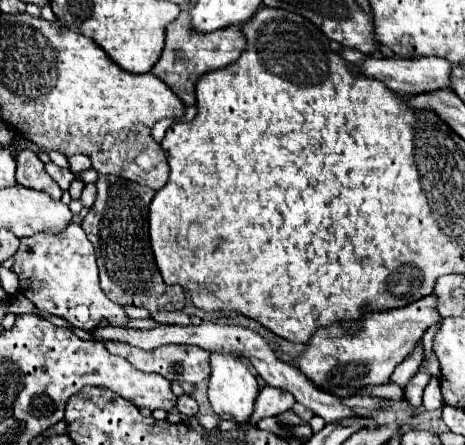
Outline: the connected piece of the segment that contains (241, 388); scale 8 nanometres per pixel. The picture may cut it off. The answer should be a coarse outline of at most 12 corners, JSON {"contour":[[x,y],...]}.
{"contour":[[209,353],[209,403],[247,423],[259,385],[233,353]]}

